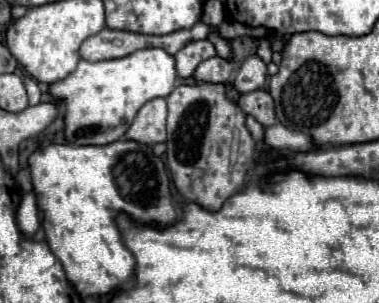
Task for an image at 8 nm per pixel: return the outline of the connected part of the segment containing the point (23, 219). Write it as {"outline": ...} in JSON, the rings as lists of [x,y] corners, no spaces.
{"outline":[[[25,193],[17,211],[17,225],[19,229],[27,235],[33,237],[35,231],[39,229],[39,221],[37,221],[37,201],[35,201],[35,193]]]}

